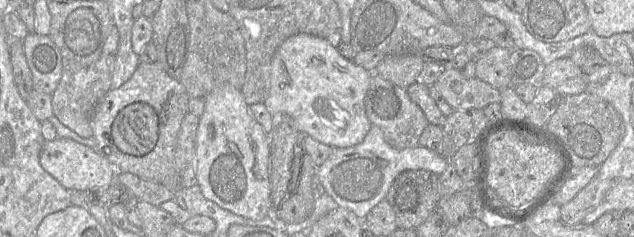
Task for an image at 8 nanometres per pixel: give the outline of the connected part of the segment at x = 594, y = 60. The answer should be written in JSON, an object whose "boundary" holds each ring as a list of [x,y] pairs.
{"boundary":[[[580,47],[569,58],[589,83],[604,83],[611,74],[611,65],[592,47]]]}

